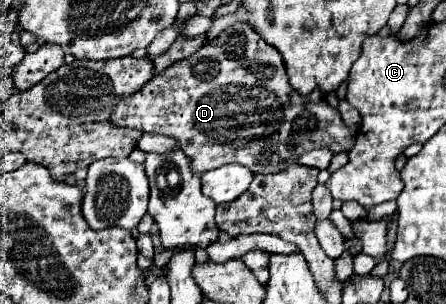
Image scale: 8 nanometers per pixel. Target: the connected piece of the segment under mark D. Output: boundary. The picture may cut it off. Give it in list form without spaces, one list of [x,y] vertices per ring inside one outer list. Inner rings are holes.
[[[236,23],[224,29],[216,41],[208,41],[194,55],[176,61],[166,71],[154,75],[140,91],[122,99],[108,119],[116,127],[172,135],[180,143],[184,155],[188,155],[194,173],[206,173],[228,163],[240,163],[254,175],[280,173],[296,163],[306,151],[328,147],[330,151],[340,153],[350,151],[356,143],[340,113],[324,101],[320,91],[306,97],[292,89],[282,55],[260,35],[256,35],[248,23]]]

